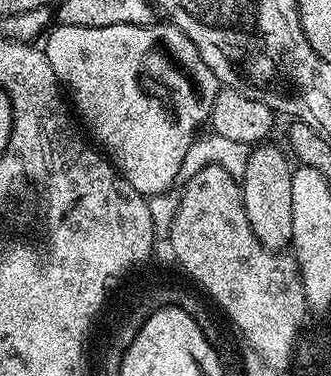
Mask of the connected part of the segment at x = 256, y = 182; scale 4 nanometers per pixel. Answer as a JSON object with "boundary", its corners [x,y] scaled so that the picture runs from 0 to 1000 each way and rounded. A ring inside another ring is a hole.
{"boundary":[[[795,378],[755,396],[746,449],[728,471],[728,497],[740,569],[749,572],[764,622],[813,668],[837,670],[864,662],[885,633],[885,436],[855,394],[858,407],[837,386],[819,380]]]}

